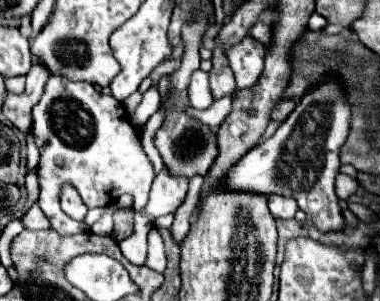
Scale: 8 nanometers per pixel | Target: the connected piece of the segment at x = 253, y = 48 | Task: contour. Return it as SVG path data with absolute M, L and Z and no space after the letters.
M244 37L240 43L224 49L230 69L236 77L236 89L252 89L264 69L266 49L252 37Z

